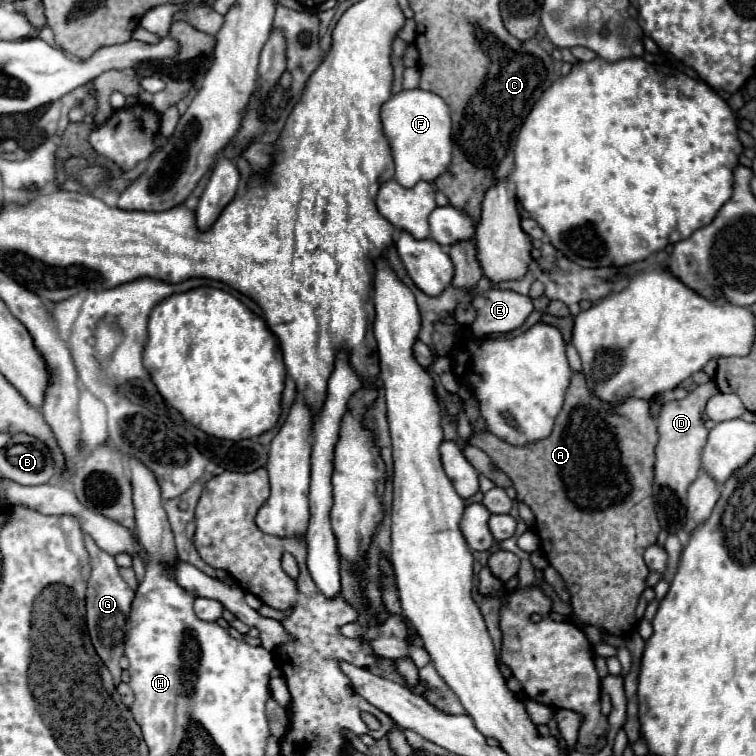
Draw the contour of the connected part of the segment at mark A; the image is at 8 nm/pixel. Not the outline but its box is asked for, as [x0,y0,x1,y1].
[468,372,660,636]

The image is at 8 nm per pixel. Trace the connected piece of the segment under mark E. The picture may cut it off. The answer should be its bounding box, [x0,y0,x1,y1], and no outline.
[470,290,534,340]

